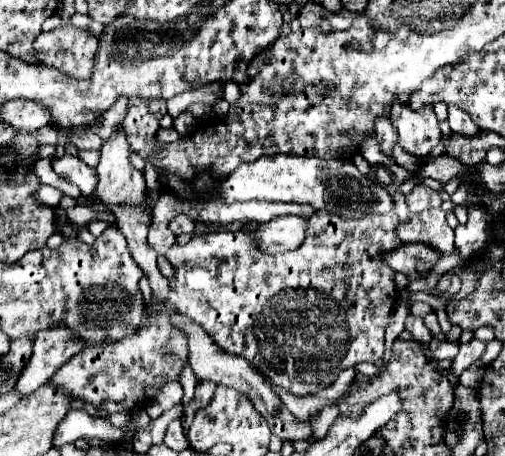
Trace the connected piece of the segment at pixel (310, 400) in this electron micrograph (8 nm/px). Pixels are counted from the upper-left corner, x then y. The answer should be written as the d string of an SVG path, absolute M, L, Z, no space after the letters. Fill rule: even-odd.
M348 367L338 375L338 379L330 387L326 387L314 395L306 395L306 397L294 397L292 393L278 389L278 385L270 385L270 389L274 389L274 393L278 393L278 397L286 405L286 409L290 409L290 413L294 413L294 417L298 421L310 421L310 419L318 417L318 413L326 405L330 405L330 401L334 403L342 393L346 393L346 387L352 383L354 377L356 377L356 369Z

